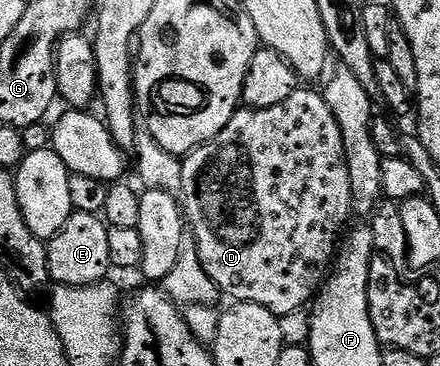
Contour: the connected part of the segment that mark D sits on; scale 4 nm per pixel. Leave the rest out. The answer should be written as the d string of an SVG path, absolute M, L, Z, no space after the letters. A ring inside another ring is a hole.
M296 89L289 97L285 97L285 101L281 101L281 105L273 105L273 109L253 109L244 106L236 111L229 125L225 125L225 129L221 129L217 137L213 137L183 159L181 177L181 206L185 223L194 238L195 248L205 273L209 273L209 277L217 284L220 292L226 298L228 295L231 301L256 303L280 317L304 310L319 294L319 289L326 283L333 266L341 236L352 222L351 211L353 212L355 202L349 185L349 165L345 161L345 145L341 141L341 129L337 129L337 117L333 117L329 105L325 105L322 94L318 90L303 90Z

